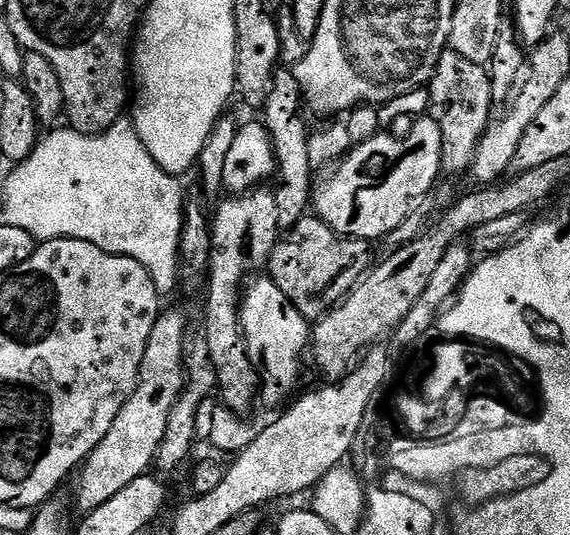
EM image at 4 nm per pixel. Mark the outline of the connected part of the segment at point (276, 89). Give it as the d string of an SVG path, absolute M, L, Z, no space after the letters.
M276 70L275 79L269 89L268 101L261 110L261 122L271 137L271 148L275 150L277 164L277 180L279 184L273 187L277 201L277 221L280 232L292 231L308 214L313 203L313 186L311 187L311 174L313 168L309 161L309 145L307 137L309 126L303 120L305 103L303 90L297 81L294 70Z

